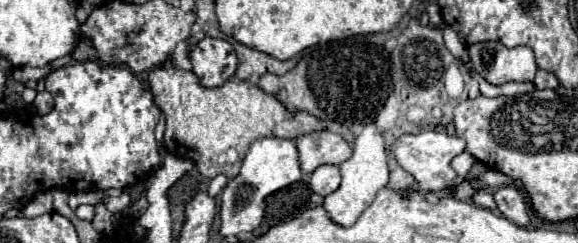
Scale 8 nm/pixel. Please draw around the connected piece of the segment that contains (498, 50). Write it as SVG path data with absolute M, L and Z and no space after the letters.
M477 42L469 48L473 70L493 86L507 82L533 82L537 64L531 48L507 48L501 42Z

